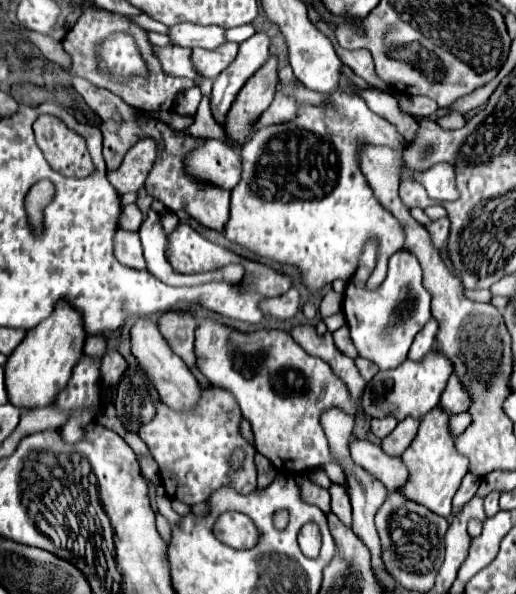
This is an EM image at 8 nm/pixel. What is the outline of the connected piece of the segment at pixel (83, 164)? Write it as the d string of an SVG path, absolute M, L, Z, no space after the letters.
M40 115L34 123L36 143L44 153L50 167L66 177L88 177L94 165L88 157L84 139L72 133L60 119L52 115Z

